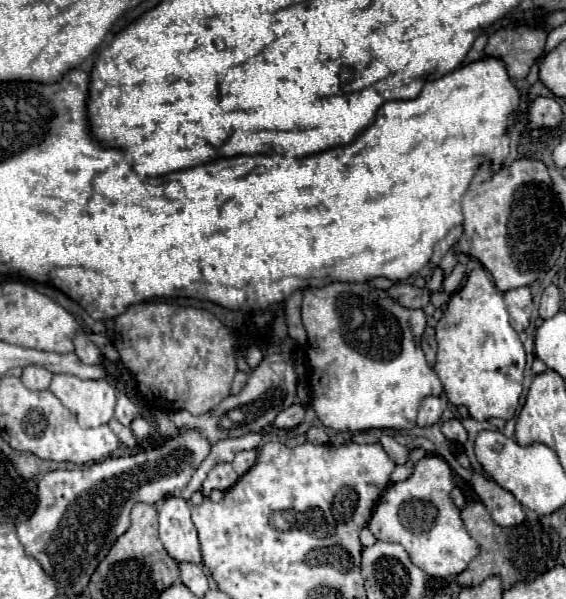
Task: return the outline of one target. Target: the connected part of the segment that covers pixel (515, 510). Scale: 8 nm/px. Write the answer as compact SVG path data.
M471 469L471 485L475 493L481 497L481 501L487 505L493 521L497 525L519 525L525 521L525 509L515 499L513 493L497 485L493 479L487 479L485 475Z

